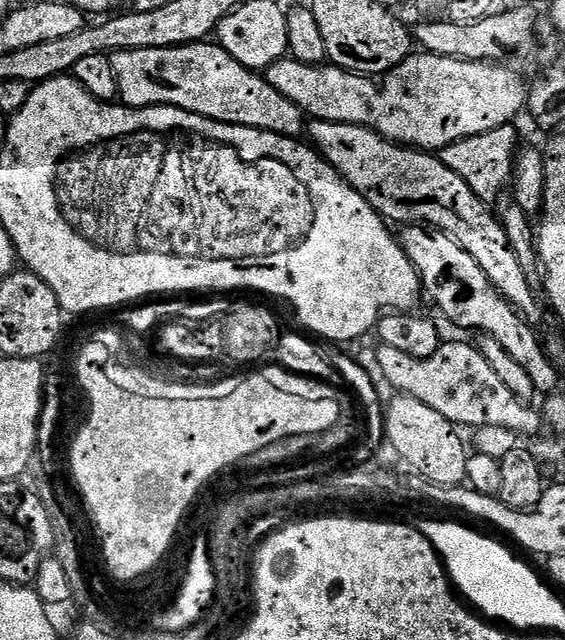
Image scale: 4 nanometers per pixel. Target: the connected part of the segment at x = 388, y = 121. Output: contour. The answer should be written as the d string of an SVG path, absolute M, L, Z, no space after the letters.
M413 54L396 68L391 68L375 78L350 72L339 66L328 67L302 64L295 58L285 58L266 69L266 79L274 86L274 90L293 100L299 108L313 117L335 121L337 124L361 124L363 128L373 128L374 131L382 133L389 140L421 150L444 150L468 136L480 136L503 124L513 123L517 119L515 116L520 111L523 113L529 102L529 85L526 80L524 82L523 78L514 69L507 68L504 62Z

